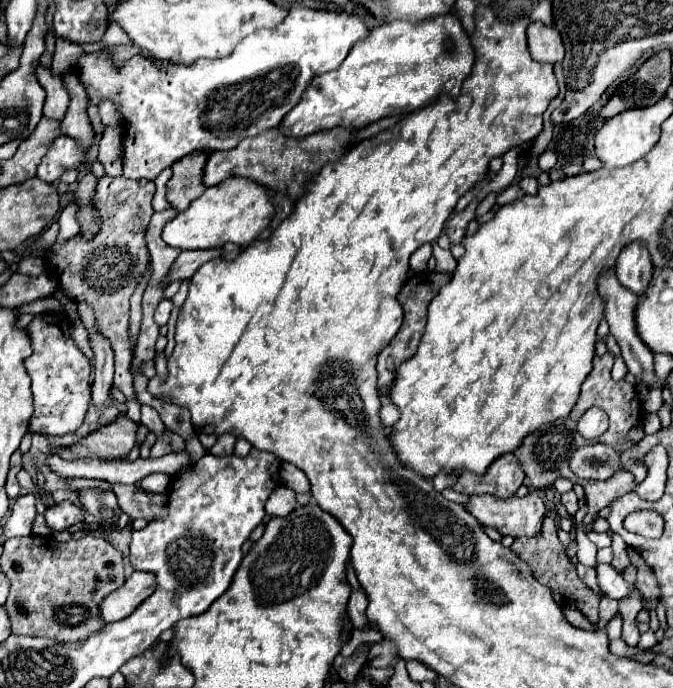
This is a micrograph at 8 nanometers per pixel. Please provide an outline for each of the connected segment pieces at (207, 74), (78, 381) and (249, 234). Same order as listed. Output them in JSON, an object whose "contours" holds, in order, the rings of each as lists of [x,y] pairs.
{"contours":[[[[290,7],[288,9],[288,15],[284,17],[282,25],[278,29],[260,29],[252,35],[248,35],[242,43],[238,43],[238,47],[224,59],[198,59],[196,63],[192,63],[192,67],[184,67],[184,65],[174,65],[174,63],[168,63],[166,67],[156,67],[150,59],[142,57],[142,55],[134,55],[130,59],[126,59],[120,67],[114,63],[110,51],[94,51],[94,53],[84,53],[78,63],[76,63],[76,71],[78,71],[78,77],[80,77],[80,83],[86,87],[86,93],[88,93],[88,103],[94,103],[98,105],[100,101],[108,99],[112,101],[114,105],[120,107],[120,113],[126,121],[126,137],[124,137],[124,177],[126,179],[156,179],[166,167],[170,167],[172,163],[180,161],[182,157],[186,155],[192,155],[192,153],[212,153],[212,151],[228,151],[232,147],[236,147],[242,139],[246,137],[256,137],[272,127],[276,127],[282,117],[300,101],[304,89],[310,85],[310,81],[316,77],[316,75],[322,75],[322,73],[328,73],[332,69],[336,69],[348,55],[348,51],[352,49],[352,45],[360,39],[368,37],[368,29],[364,25],[364,21],[360,17],[354,17],[354,15],[346,15],[342,11],[316,11],[316,9],[308,9],[308,7]]],[[[40,313],[28,325],[34,353],[26,359],[26,371],[32,379],[34,415],[30,431],[44,435],[66,435],[84,421],[90,403],[90,361],[74,345],[66,319],[60,313]]],[[[228,177],[224,183],[206,189],[194,203],[178,213],[172,221],[164,225],[162,239],[170,247],[188,251],[188,249],[216,249],[224,243],[248,245],[252,243],[262,229],[268,227],[274,207],[266,195],[266,189],[254,181],[242,177]]]]}

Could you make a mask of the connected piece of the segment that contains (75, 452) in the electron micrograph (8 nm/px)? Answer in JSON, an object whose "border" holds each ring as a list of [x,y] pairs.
{"border":[[[118,415],[112,423],[92,431],[82,441],[70,447],[54,447],[52,451],[62,459],[98,457],[98,459],[124,459],[136,445],[138,425],[124,415]]]}

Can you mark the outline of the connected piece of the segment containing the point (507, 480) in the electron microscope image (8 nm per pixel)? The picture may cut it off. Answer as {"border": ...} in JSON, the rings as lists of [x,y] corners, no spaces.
{"border":[[[506,453],[500,459],[496,459],[488,467],[486,475],[482,477],[464,471],[458,477],[456,485],[452,485],[452,489],[454,491],[482,491],[482,493],[466,493],[466,495],[492,495],[498,499],[508,499],[524,483],[524,477],[526,475],[518,459],[512,453]]]}

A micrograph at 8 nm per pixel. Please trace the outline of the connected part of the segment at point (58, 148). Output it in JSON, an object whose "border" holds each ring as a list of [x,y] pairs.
{"border":[[[60,135],[46,151],[46,155],[38,167],[38,179],[46,181],[46,183],[54,183],[56,179],[60,179],[60,175],[68,167],[78,169],[82,159],[84,159],[84,153],[82,153],[80,145],[74,139]]]}

